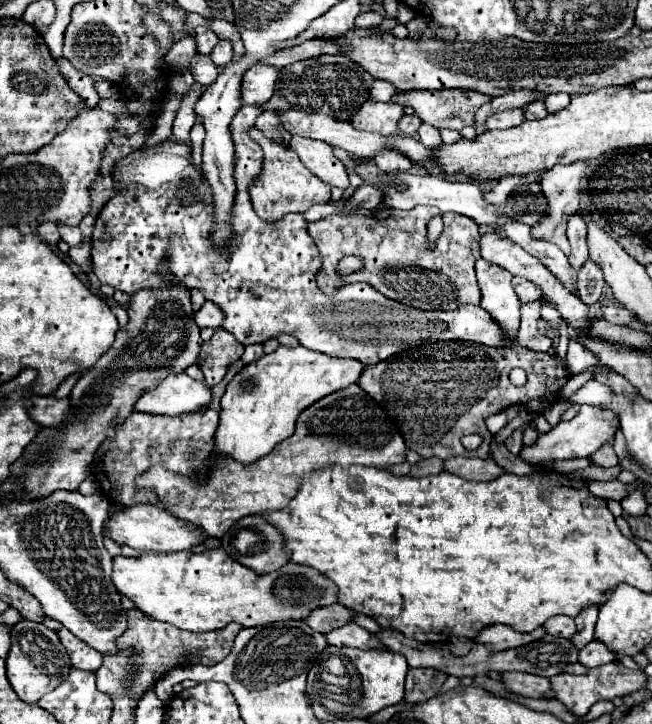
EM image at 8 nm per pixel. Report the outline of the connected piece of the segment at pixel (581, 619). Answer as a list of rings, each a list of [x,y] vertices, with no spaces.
[[[588,606],[584,608],[574,620],[576,620],[576,626],[578,626],[578,632],[572,636],[572,642],[582,648],[586,646],[592,638],[594,638],[594,624],[596,624],[596,618],[598,618],[598,606]]]

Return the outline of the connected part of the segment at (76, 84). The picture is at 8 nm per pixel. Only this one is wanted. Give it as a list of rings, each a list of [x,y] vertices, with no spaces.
[[[64,56],[58,58],[56,62],[58,62],[58,68],[60,68],[62,76],[64,76],[66,82],[70,84],[70,88],[72,88],[76,94],[80,94],[80,98],[82,98],[90,108],[94,108],[94,106],[98,104],[98,100],[100,100],[100,96],[98,96],[98,92],[96,92],[96,80],[88,78],[84,72],[76,70]]]

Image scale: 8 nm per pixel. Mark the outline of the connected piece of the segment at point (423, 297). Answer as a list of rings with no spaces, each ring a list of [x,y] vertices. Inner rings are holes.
[[[416,206],[408,212],[386,210],[378,216],[326,216],[324,220],[310,222],[308,234],[314,238],[314,244],[320,250],[322,268],[316,272],[318,288],[332,296],[344,284],[366,282],[386,298],[398,300],[406,306],[418,310],[456,310],[464,304],[480,304],[480,288],[474,274],[474,262],[480,258],[478,248],[478,224],[460,214],[440,212],[432,206]],[[434,216],[442,216],[444,230],[434,242],[434,248],[428,244],[428,222]],[[356,254],[364,258],[366,266],[354,274],[338,274],[336,264],[340,258]]]

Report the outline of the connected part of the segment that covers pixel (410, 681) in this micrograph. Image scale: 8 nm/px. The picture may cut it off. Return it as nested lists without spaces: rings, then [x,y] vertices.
[[[410,668],[406,676],[406,702],[418,704],[436,696],[446,682],[446,674],[434,668]]]

